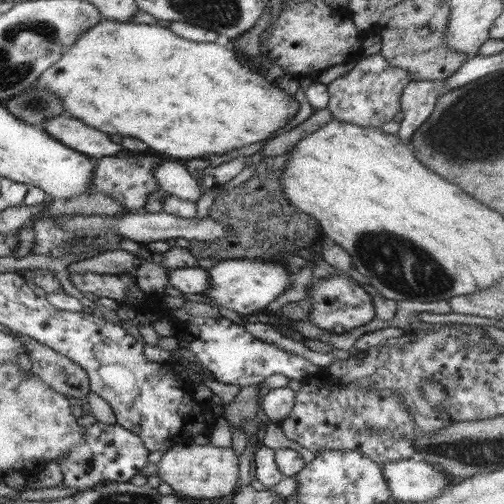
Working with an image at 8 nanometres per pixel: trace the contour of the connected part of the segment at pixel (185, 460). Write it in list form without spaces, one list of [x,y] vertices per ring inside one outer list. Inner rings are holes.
[[[179,444],[164,451],[158,462],[156,474],[162,482],[166,482],[173,488],[175,494],[190,496],[192,500],[202,498],[222,498],[230,492],[236,492],[239,488],[238,456],[232,445],[230,447],[218,447],[215,445]]]

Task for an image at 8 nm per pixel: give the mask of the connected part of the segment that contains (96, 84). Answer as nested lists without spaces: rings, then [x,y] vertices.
[[[108,18],[80,34],[62,59],[41,74],[34,88],[45,88],[64,98],[63,106],[70,110],[68,115],[86,126],[107,135],[138,138],[157,153],[179,159],[208,159],[211,154],[220,156],[270,140],[284,124],[288,126],[292,122],[300,108],[294,97],[261,75],[256,64],[244,62],[234,52],[232,42],[226,46],[189,42],[176,36],[169,27]]]

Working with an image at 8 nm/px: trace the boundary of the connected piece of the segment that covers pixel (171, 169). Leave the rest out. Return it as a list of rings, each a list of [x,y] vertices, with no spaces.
[[[162,161],[154,168],[155,178],[166,195],[178,196],[196,203],[207,192],[201,188],[184,164],[177,161]]]

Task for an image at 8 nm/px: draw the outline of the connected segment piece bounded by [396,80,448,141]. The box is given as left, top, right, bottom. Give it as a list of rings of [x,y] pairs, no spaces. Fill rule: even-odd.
[[[412,80],[400,96],[401,112],[404,120],[400,122],[400,129],[396,133],[400,138],[409,140],[412,134],[430,118],[434,112],[438,97],[448,92],[444,81],[416,81]]]

